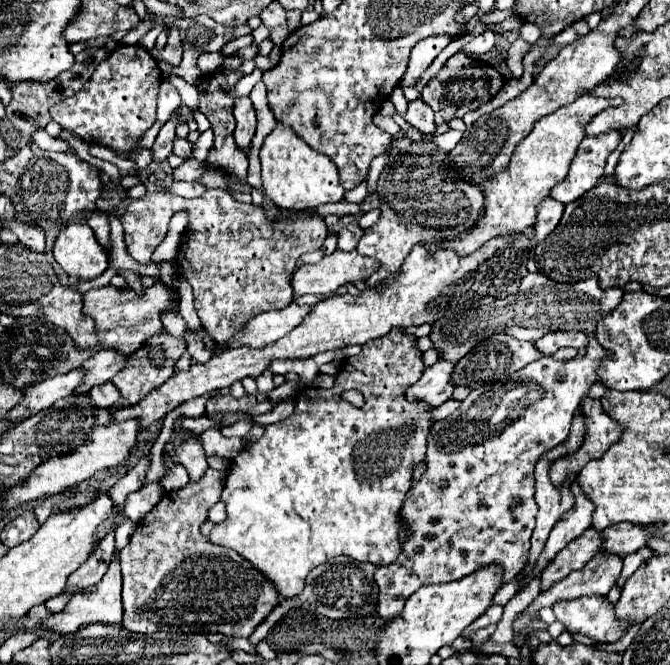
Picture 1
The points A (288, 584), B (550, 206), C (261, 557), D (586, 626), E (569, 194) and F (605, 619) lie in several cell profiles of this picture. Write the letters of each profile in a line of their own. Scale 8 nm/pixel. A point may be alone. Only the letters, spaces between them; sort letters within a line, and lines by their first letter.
A C
B
D F
E

